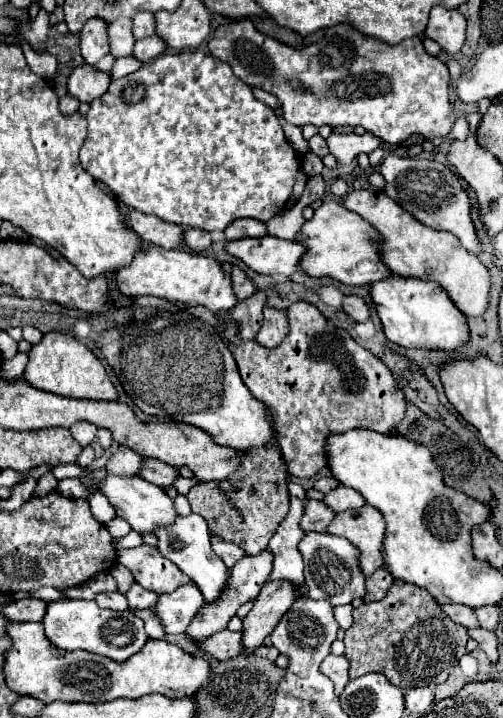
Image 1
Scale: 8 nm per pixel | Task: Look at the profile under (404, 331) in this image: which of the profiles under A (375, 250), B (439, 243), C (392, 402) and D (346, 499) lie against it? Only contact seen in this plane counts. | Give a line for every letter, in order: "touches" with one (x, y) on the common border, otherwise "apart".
A: touches (381, 280)
B: touches (440, 287)
C: apart
D: apart

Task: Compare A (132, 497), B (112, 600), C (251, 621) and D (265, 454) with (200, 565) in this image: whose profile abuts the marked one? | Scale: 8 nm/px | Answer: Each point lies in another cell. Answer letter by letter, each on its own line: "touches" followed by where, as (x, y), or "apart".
A: touches (166, 526)
B: apart
C: apart
D: touches (204, 519)

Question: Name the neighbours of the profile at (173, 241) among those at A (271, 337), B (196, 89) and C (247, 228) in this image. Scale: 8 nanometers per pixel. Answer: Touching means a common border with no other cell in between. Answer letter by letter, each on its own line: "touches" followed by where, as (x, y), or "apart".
A: apart
B: touches (158, 217)
C: apart

